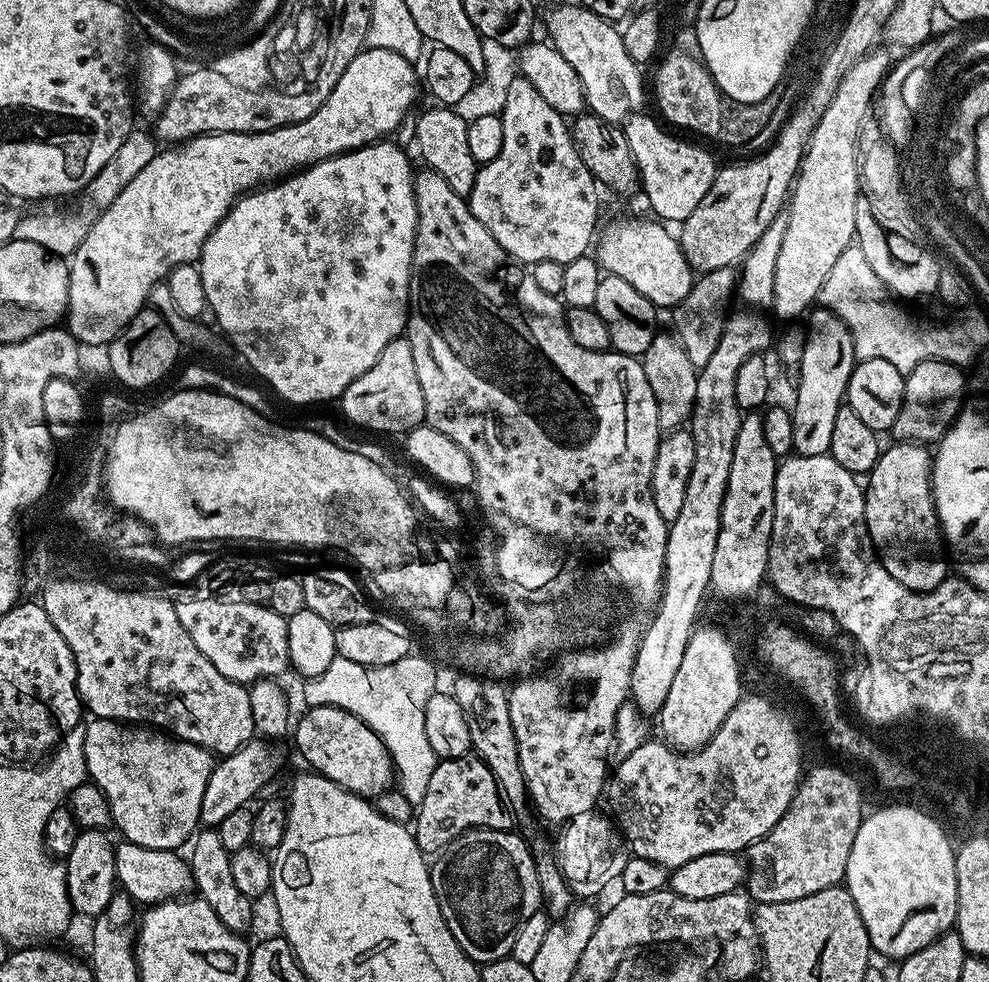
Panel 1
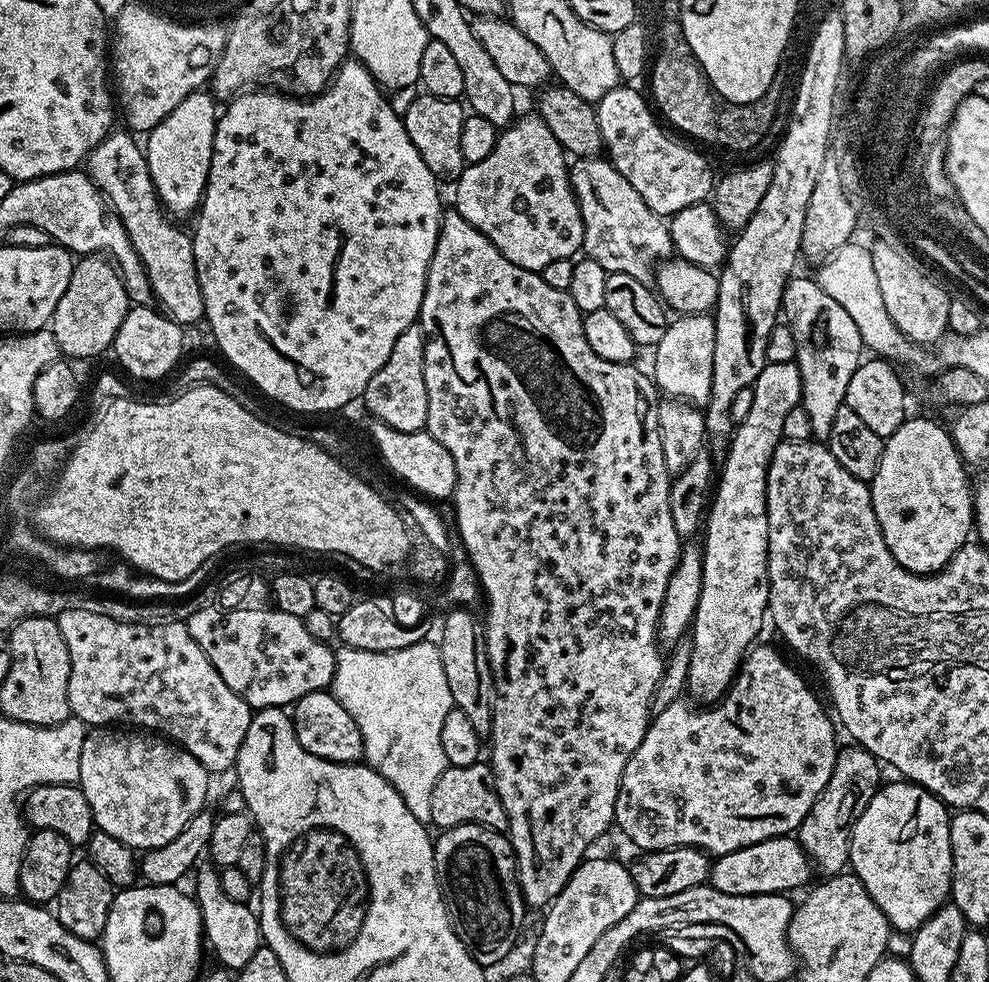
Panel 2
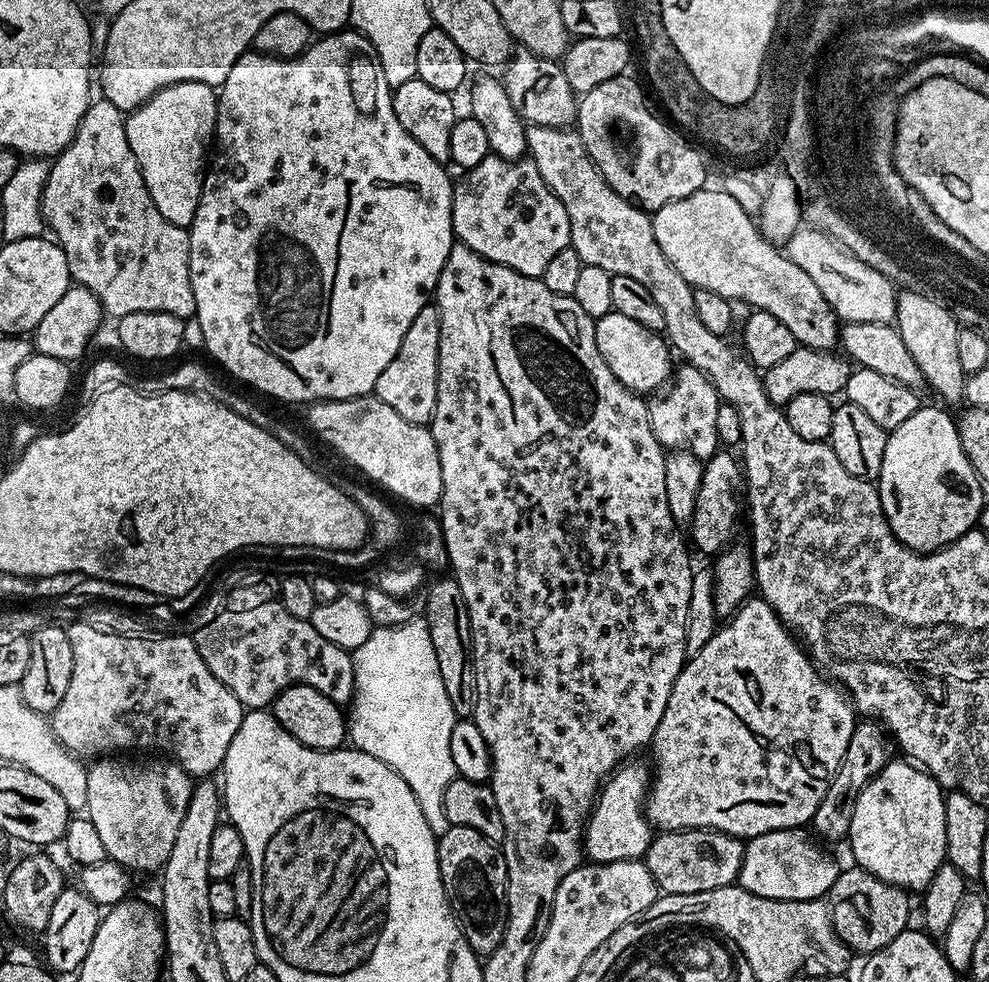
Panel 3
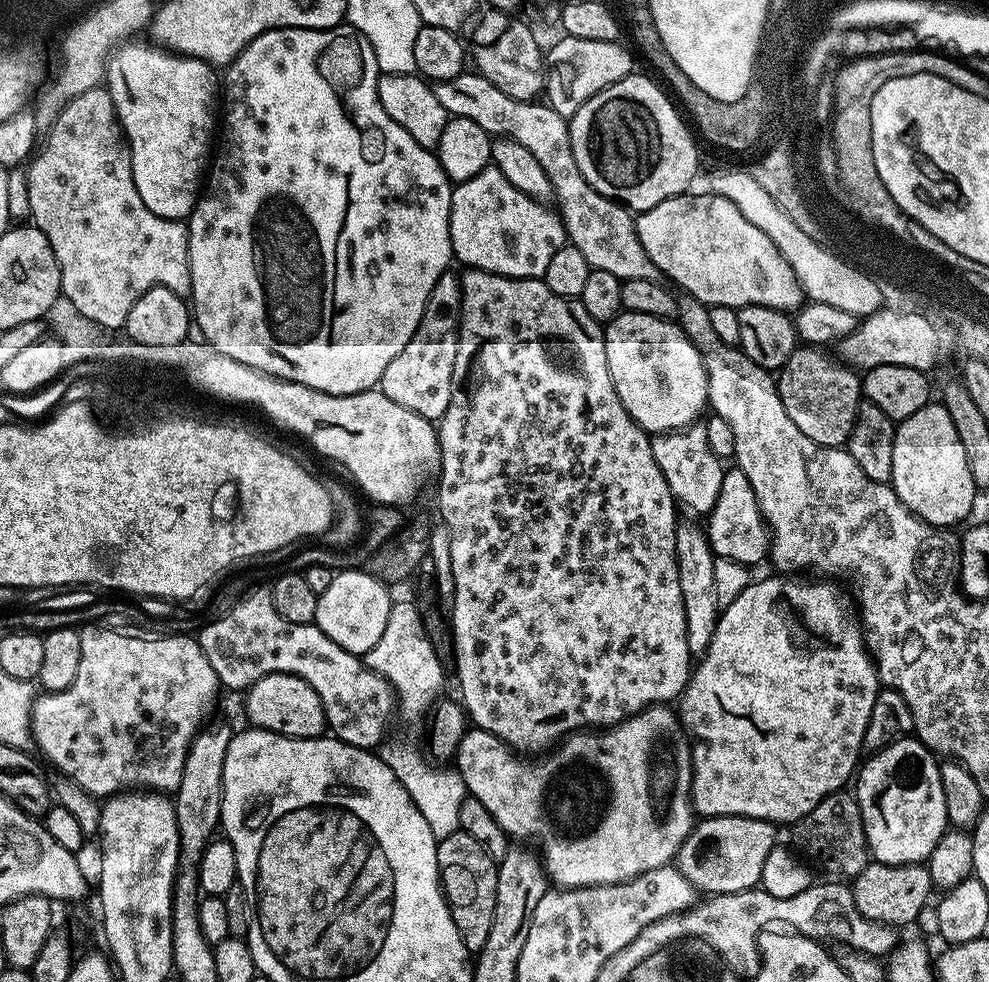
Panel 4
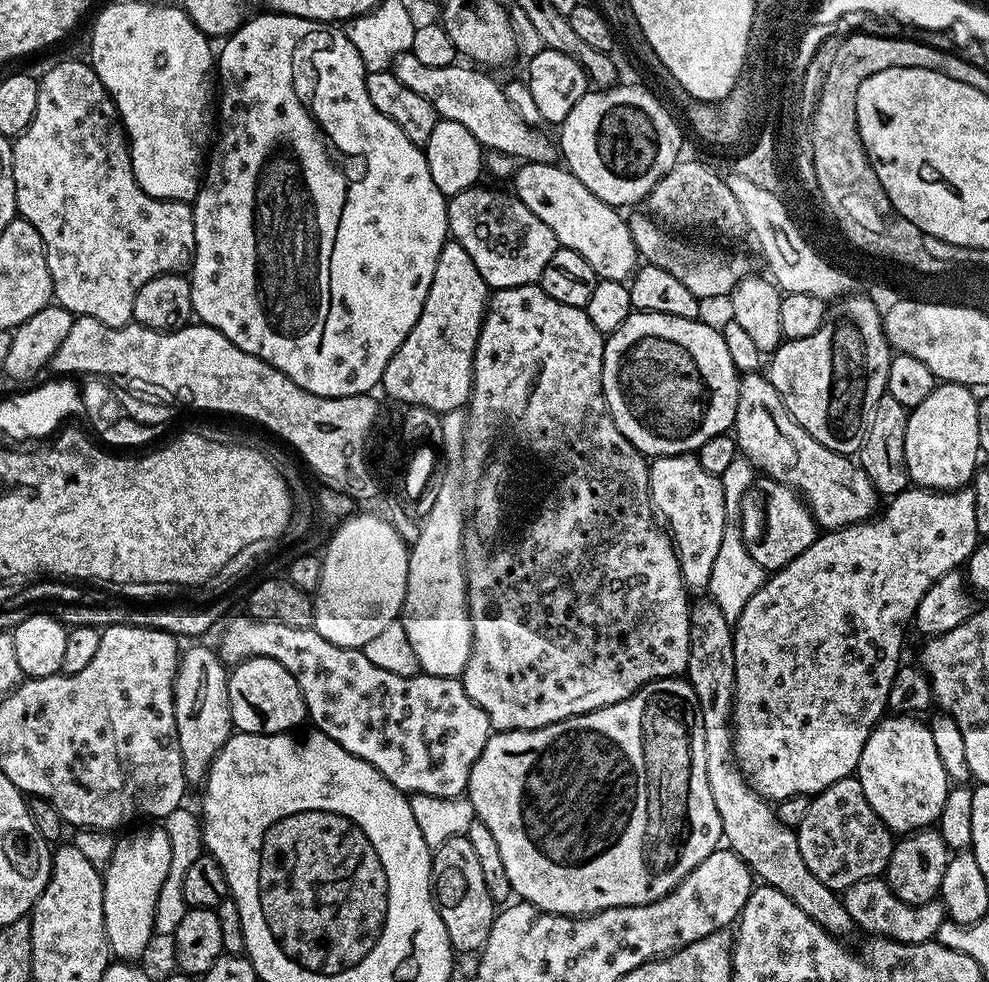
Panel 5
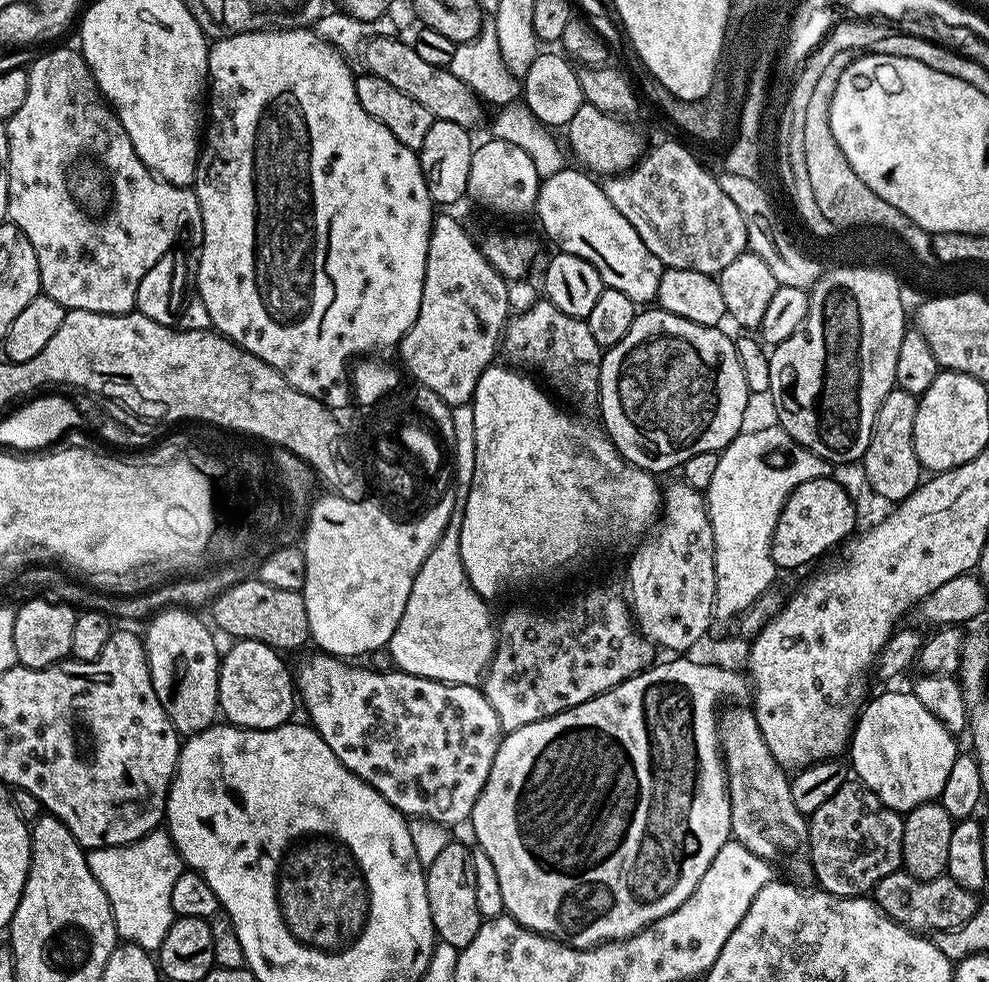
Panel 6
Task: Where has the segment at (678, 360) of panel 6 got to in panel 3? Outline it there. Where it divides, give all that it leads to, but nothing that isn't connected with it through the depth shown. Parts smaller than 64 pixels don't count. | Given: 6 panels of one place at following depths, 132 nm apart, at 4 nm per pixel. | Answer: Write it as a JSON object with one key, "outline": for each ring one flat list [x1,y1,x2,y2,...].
{"outline":[[615,310,605,316,595,317,595,322,598,354,602,354,602,362,610,366,614,378,618,378,622,386,637,394,652,394,669,383,674,371,673,353,661,333,650,330,642,326,642,322,634,322,634,318,626,318,626,314]]}

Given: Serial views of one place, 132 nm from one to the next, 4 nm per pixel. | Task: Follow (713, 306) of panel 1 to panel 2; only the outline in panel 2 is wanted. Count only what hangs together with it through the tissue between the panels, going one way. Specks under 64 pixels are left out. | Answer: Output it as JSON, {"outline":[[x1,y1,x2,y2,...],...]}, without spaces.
{"outline":[[708,314,677,315,669,319,666,334,654,346,656,352,652,356,650,375,659,391,665,397,682,400,685,404,703,406,710,398,710,386,714,382,714,338,716,337,716,322]]}

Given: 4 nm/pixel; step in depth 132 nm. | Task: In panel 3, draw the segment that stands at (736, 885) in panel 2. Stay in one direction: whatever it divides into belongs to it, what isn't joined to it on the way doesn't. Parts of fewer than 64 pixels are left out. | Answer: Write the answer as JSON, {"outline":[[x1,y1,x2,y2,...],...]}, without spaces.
{"outline":[[783,828,751,837,744,845,738,879,740,887,750,890,750,894,758,894,758,898,775,900,819,900,827,897,842,868,806,833,804,828]]}

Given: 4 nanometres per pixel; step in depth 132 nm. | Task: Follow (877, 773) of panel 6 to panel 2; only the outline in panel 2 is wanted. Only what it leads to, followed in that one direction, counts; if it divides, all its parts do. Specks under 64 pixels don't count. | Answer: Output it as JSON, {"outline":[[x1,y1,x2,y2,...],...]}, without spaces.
{"outline":[[899,782,900,784,888,784,877,788,874,798,870,798,870,802,866,806,866,810,862,810,862,814,858,818,858,822,852,827,852,841,850,842,850,850,848,851,848,859,850,861,851,871,866,886,866,890,870,894,870,898,874,898,874,902,878,902,878,910,882,910,882,914,886,914,889,925,893,929,896,928,905,934,915,932,918,926,922,926,922,922,926,922,926,918,930,918,930,914,934,914,949,899,952,891,952,851,950,850,950,812,943,800,935,796,933,792,928,792,921,784,913,784,911,782]]}

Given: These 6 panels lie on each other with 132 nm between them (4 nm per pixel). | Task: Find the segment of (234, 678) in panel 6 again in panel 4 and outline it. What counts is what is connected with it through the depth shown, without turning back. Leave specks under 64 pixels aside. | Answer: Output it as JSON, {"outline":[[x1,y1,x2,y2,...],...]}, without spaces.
{"outline":[[266,674,262,678,258,678,258,682,254,682,243,693,244,712,248,715,247,723,254,728,265,728,274,734,282,734,283,736,293,736,299,740,314,740,318,736,325,735,328,728,328,716,324,713,324,703,318,698,318,694,312,689,307,682,297,676,290,674]]}

